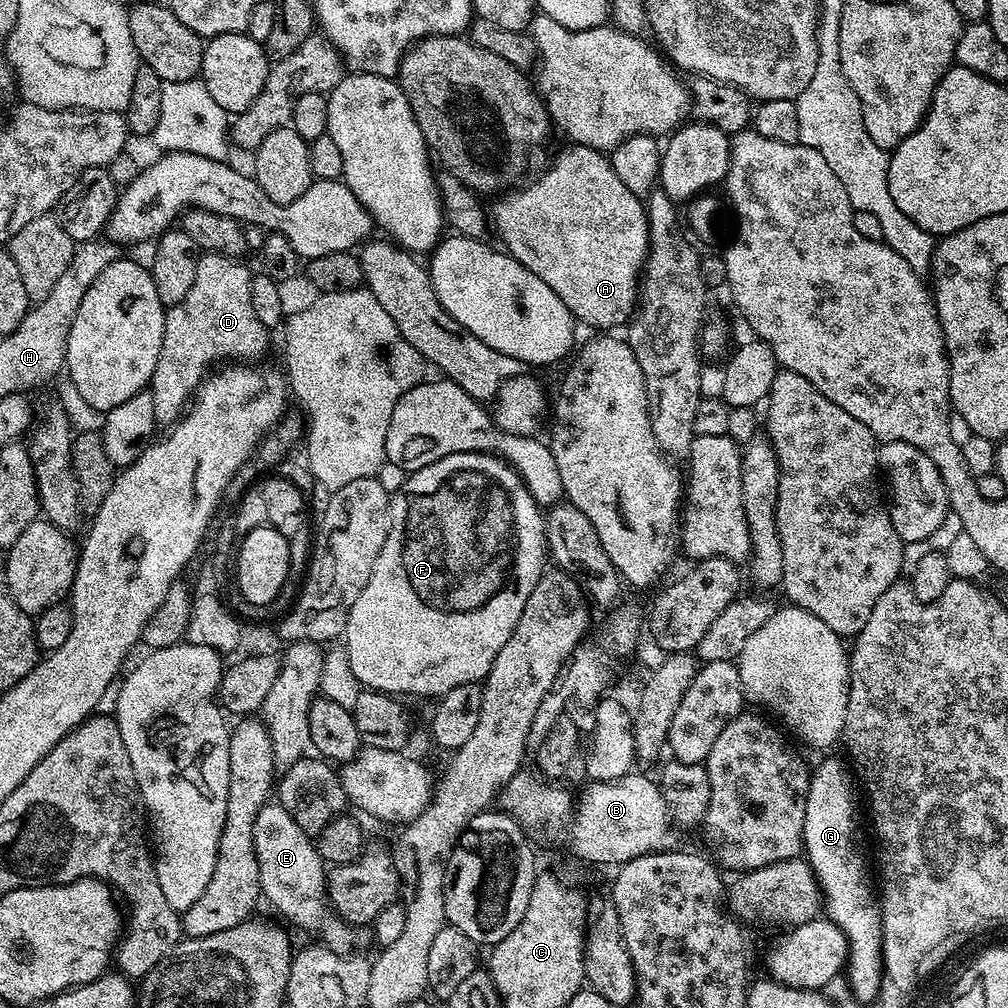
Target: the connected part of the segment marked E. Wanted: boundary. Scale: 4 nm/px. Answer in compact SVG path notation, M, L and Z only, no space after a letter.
M269 802L258 810L258 818L254 822L254 850L258 858L260 871L260 890L265 901L269 900L288 920L293 920L300 928L308 932L317 932L319 939L327 947L337 950L347 949L347 944L356 940L357 929L351 924L345 924L339 916L330 911L330 901L326 895L326 865L320 858L313 837L308 836L294 818L279 802Z

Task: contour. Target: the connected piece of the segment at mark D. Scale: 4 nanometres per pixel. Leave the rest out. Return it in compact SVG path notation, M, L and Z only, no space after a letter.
M216 252L201 255L194 286L190 286L182 302L167 309L162 350L150 385L157 425L171 426L179 421L196 395L196 387L213 366L225 362L256 362L267 350L269 329L258 322L254 306L250 306L253 273L240 263L244 262Z

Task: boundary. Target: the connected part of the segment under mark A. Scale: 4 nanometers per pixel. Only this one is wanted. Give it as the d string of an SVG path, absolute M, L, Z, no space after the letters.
M569 143L567 147L553 158L552 165L537 180L530 181L528 185L525 183L515 190L505 191L499 198L493 199L496 201L493 202L492 208L490 207L490 224L494 232L500 235L501 242L499 241L499 243L506 249L508 255L512 256L522 266L526 266L534 276L542 278L544 285L554 294L558 294L561 305L567 308L575 319L577 316L582 323L589 324L592 328L600 328L596 330L616 330L612 328L618 327L619 324L621 326L627 325L631 321L638 307L638 289L642 284L644 261L648 259L648 213L646 204L641 197L640 200L636 197L639 195L633 189L628 188L626 182L622 182L622 178L618 178L611 159L605 153L581 144Z

